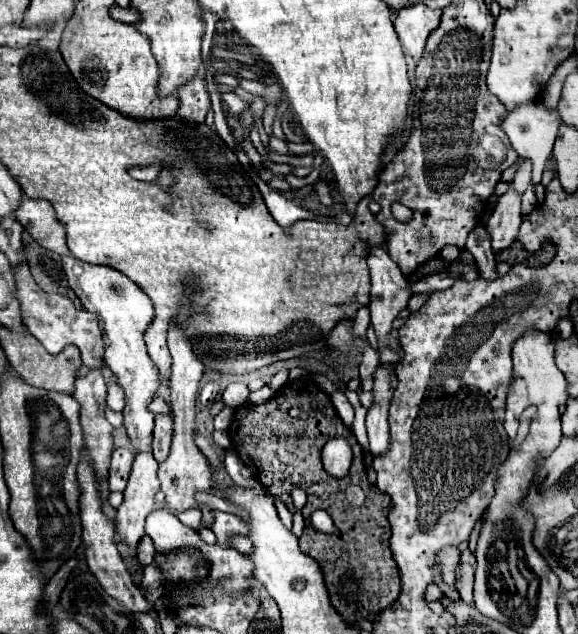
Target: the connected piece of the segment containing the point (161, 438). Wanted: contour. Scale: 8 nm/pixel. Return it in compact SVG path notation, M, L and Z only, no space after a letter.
M155 414L155 428L153 428L153 456L157 462L167 458L169 446L173 438L173 420L169 414Z

